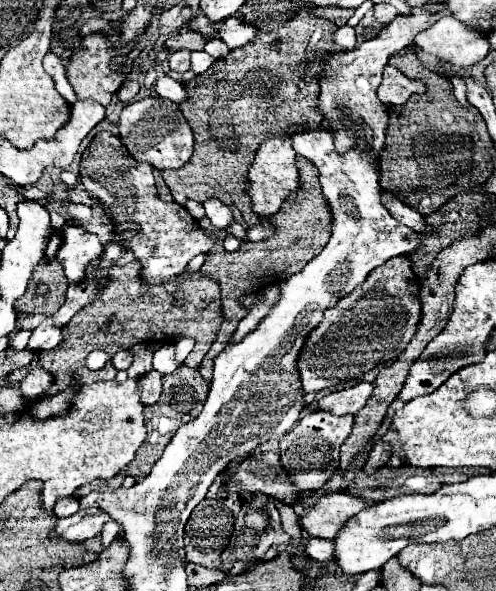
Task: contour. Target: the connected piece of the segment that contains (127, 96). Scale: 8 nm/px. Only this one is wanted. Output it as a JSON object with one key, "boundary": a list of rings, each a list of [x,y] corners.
{"boundary":[[[125,80],[123,86],[117,92],[117,96],[119,96],[121,102],[131,102],[137,94],[139,94],[139,84],[135,80]]]}

